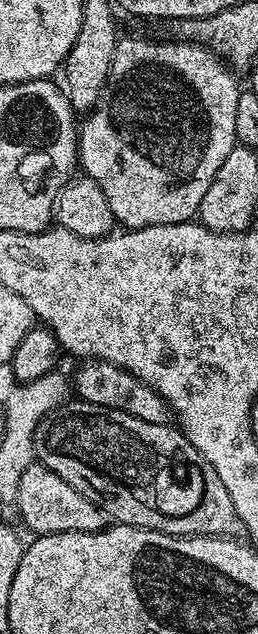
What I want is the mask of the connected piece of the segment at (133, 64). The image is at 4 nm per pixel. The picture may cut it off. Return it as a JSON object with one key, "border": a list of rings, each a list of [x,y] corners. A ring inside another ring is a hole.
{"border":[[[131,35],[128,39],[120,38],[115,45],[115,56],[109,69],[107,83],[95,102],[95,106],[86,112],[84,121],[79,127],[79,162],[82,174],[87,175],[105,193],[105,201],[109,201],[109,209],[113,209],[116,220],[124,228],[148,227],[149,225],[173,225],[174,223],[189,223],[198,216],[199,206],[213,185],[213,177],[217,177],[217,169],[221,169],[225,157],[237,146],[235,138],[235,121],[237,114],[237,97],[241,90],[236,72],[228,67],[215,52],[199,43],[185,39],[166,37],[167,39],[146,39],[143,35]]]}

